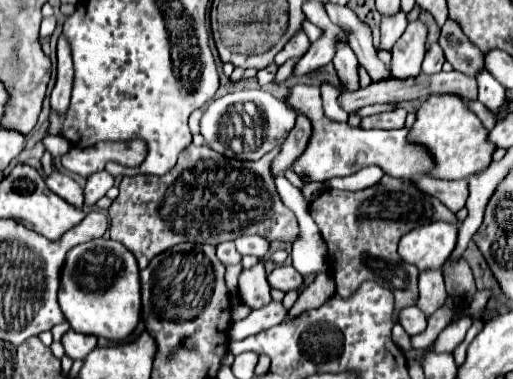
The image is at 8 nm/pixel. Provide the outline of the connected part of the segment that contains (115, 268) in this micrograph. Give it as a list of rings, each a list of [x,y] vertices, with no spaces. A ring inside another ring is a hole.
[[[92,240],[74,246],[66,254],[58,292],[60,308],[68,324],[82,334],[102,336],[114,342],[126,340],[140,322],[142,294],[140,294],[140,268],[134,254],[114,240]]]

